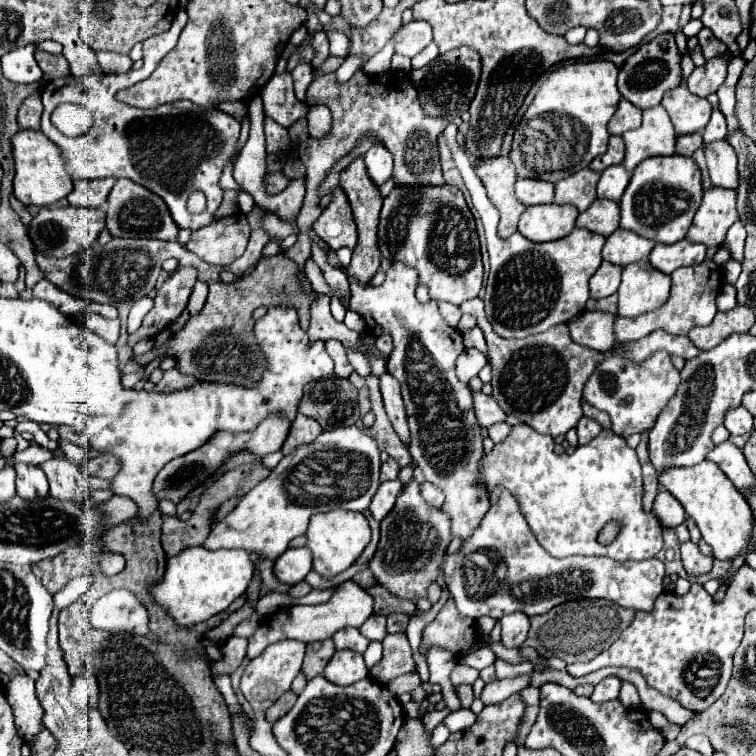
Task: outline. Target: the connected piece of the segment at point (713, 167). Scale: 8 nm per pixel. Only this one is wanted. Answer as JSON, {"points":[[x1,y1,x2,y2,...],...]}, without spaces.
{"points":[[727,139,703,143,703,153,705,153,707,169,709,169,709,175,711,175,711,183,715,187,737,189,737,185,739,185,737,153,727,143]]}

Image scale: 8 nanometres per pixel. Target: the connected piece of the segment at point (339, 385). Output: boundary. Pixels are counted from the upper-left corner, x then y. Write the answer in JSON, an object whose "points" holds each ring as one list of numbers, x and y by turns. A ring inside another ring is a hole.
{"points":[[339,377,311,381,309,385,305,385,299,413,317,419,325,431,355,425,355,421,359,419,357,389,347,379]]}

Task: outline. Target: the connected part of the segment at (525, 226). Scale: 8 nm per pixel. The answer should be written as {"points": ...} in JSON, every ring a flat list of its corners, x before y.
{"points":[[531,205,519,219,519,233,535,243,555,241,571,233,575,227,571,217,577,219,577,215,579,211,573,205]]}

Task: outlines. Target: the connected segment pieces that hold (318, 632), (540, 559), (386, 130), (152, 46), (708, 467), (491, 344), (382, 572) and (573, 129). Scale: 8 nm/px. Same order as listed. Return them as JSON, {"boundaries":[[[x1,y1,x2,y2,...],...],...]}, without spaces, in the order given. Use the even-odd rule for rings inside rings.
{"boundaries":[[[345,581,337,587,335,595,327,603,293,605,293,607,277,611,267,621,263,621,259,625,259,629,255,631,255,635,249,639,247,657,249,659,257,657,267,645,277,643,281,639,299,639,303,643,329,639,329,637,333,637,333,633,337,633,343,627,361,627,371,615,373,615,373,597,361,585,357,585,355,581]],[[495,489,489,501,491,507,479,529,473,533,473,537,463,541,457,553,449,555,445,561,445,581,457,609,465,617,479,619,489,615,501,619,513,611,523,611,533,617,547,613,555,605,583,597,609,599,635,611,653,609,655,597,663,591,661,581,665,577,665,563,661,559,653,557,625,563,609,557,583,555,555,559,533,537,515,497,511,497,505,489]],[[357,71,349,81,337,83,335,73,327,73,317,77,309,89,307,89,307,103,311,105,327,105,333,107,333,125,329,133,321,139,309,137,307,141,299,143,299,157,303,165,307,167,307,195,303,201,303,207,297,215,299,223,299,239,297,243,287,249,284,255,297,261,297,265,305,267,305,261,311,259,311,237,307,229,315,223,315,219,321,215,317,187,323,181,323,177,329,173,333,163,345,155,355,143,357,137,363,133,371,133,381,137,383,145,393,153,395,159,395,183,397,185,441,185,445,183,441,175,439,165,439,153,437,153,437,135,447,127,447,119,433,119,425,117,421,111,421,105,417,101,417,91,409,81,409,73,405,71,385,71,381,75,369,75,365,71]],[[181,9,173,19,169,31,144,40,143,66,137,71,129,71,123,75,103,75,93,79,91,77,75,79,69,75,57,81,49,81,41,91,45,107,41,117,41,131,61,149,65,169,73,180,127,177,151,189,153,193,161,195,173,215,173,221,181,229,185,227,195,231,215,221,215,213,223,201,223,191,219,187,221,169,223,163,233,157,241,125,225,111,211,107,197,107,191,101,173,101,157,109,135,109,131,105,117,101,115,97,117,91,131,87,141,79,147,79,155,71,159,61,177,45,179,33,185,27,185,23,187,13],[61,103,77,103,77,105,61,105],[193,189,201,189,207,197,207,209,199,215,191,215,185,209,185,201]],[[701,461,701,465,693,467,673,467,659,473,659,485,669,491,685,509,685,515,695,521,705,543,713,547,717,559,729,561,733,559,745,545,751,533,753,513,743,493,735,489,735,485,721,473,719,465,713,461]],[[479,297,469,299,459,305,463,313,469,313,477,319,477,325,483,329,489,349,489,365,493,369,493,399,501,405,505,413,515,415,519,421,527,423,539,433,551,437,567,433,583,417,581,411,581,391,589,375,595,371,601,355,593,349,581,347,571,341,567,325,555,325,545,333,527,337,527,339,503,339,499,337,483,311,483,301]],[[409,481,393,511,381,521,381,541,375,557,371,559,371,571,383,587,387,587,393,595,403,599,425,597,425,589,431,581,437,579,437,569,445,559,447,543,451,541,449,533,449,517,439,509,425,503,419,493,419,483]],[[577,61,553,69,547,81,537,91,533,103,523,113,513,133,509,161,513,161,517,175,523,179,541,179,557,183,579,169,585,169,597,155,607,151,607,123,613,117,621,93,617,89,617,67,611,61]]]}

